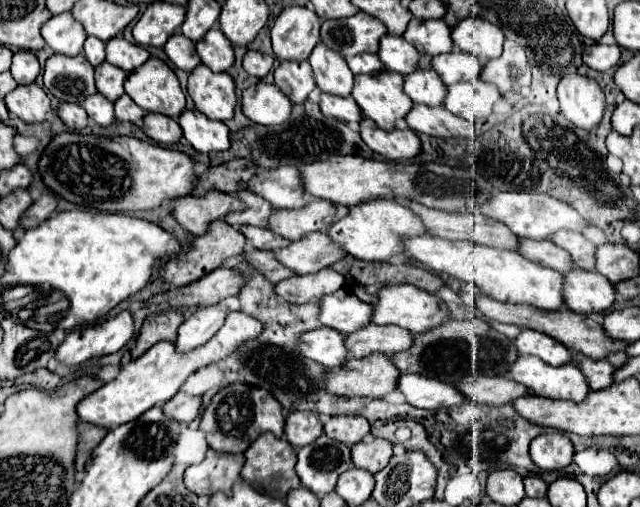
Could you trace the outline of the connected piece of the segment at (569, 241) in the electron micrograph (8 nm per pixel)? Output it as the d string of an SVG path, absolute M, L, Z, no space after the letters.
M564 230L564 232L554 232L550 236L550 240L554 244L558 244L560 248L564 248L570 256L576 268L582 270L594 270L594 250L596 246L592 242L588 242L580 232L572 232L572 230Z

